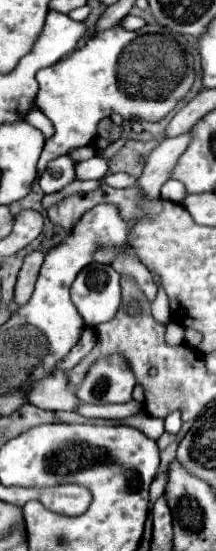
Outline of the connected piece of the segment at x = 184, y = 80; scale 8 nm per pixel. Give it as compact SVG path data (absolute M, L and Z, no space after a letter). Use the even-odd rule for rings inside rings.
M118 22L110 30L96 30L82 48L54 66L42 68L36 76L40 84L36 106L54 124L54 136L44 144L38 174L44 172L50 160L72 148L92 144L98 122L112 112L118 112L128 120L162 120L176 102L186 96L194 82L194 54L196 50L186 44L184 38L178 38L178 34L164 26L144 26L142 30L128 32Z

